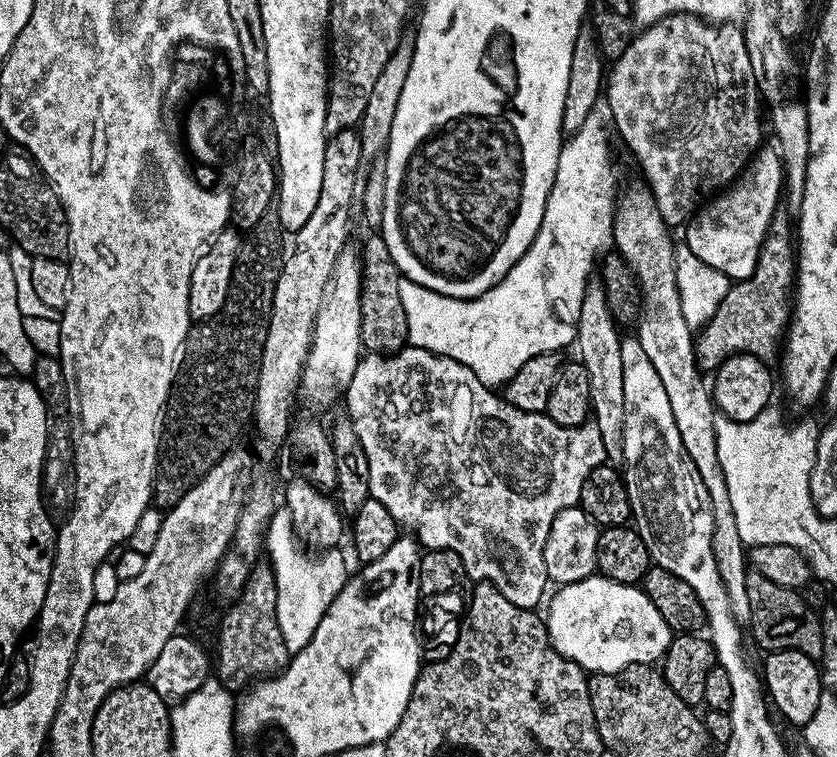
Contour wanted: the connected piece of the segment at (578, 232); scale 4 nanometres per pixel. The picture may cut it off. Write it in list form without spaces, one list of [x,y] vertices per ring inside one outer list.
[[[603,111],[592,112],[577,132],[571,133],[563,141],[558,154],[554,186],[542,214],[542,226],[538,226],[538,234],[534,242],[530,242],[526,254],[522,254],[522,258],[514,262],[512,269],[493,288],[486,290],[481,296],[463,300],[426,290],[426,286],[418,286],[418,282],[401,278],[398,290],[402,297],[402,310],[406,314],[408,344],[411,347],[454,358],[454,362],[462,362],[462,366],[474,370],[483,384],[503,386],[510,378],[514,378],[514,374],[518,374],[518,370],[522,370],[522,366],[526,366],[526,362],[530,362],[532,356],[540,356],[544,352],[559,353],[560,348],[567,344],[569,347],[575,341],[580,300],[590,283],[591,276],[588,275],[594,272],[602,254],[613,247],[612,223],[618,191],[616,192],[616,168],[612,165],[612,148],[608,145],[604,120],[606,124]]]

